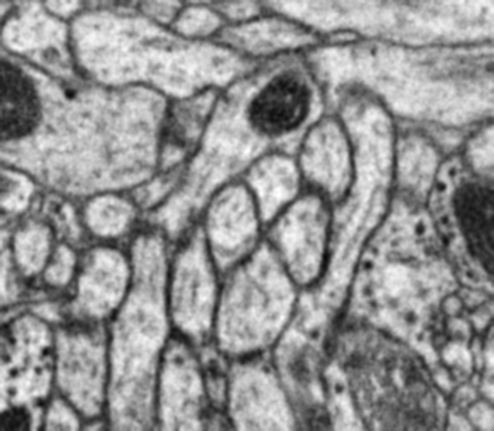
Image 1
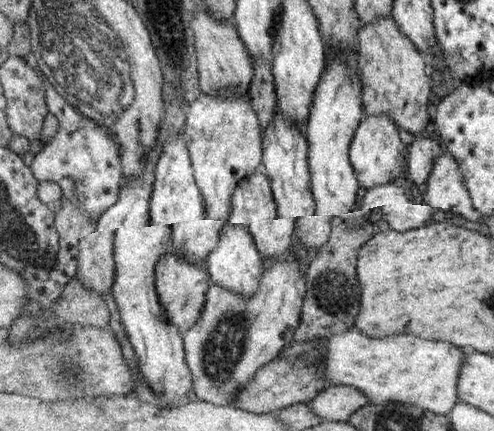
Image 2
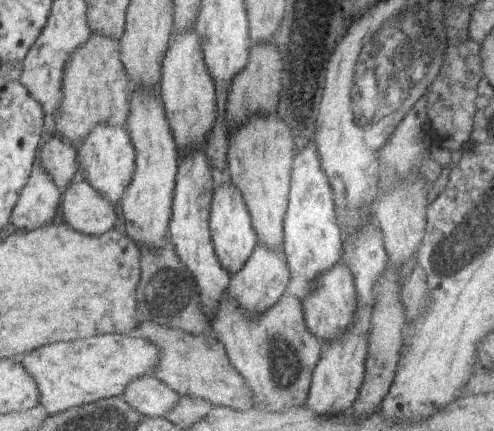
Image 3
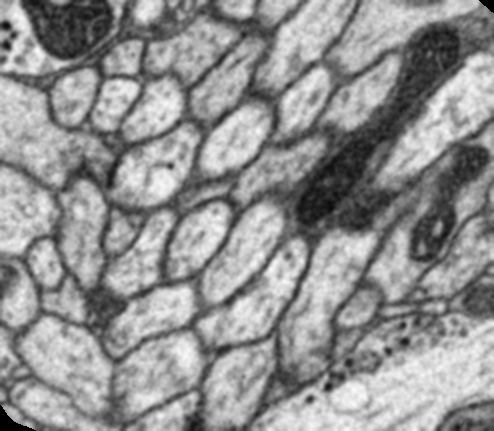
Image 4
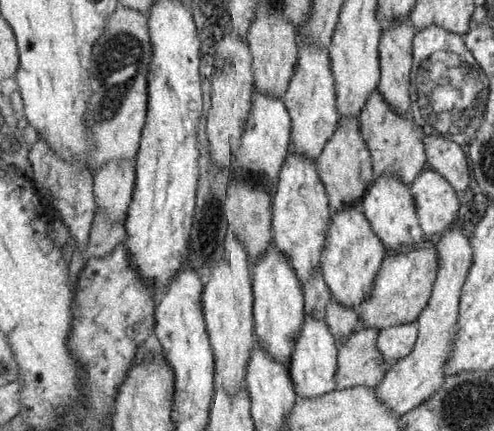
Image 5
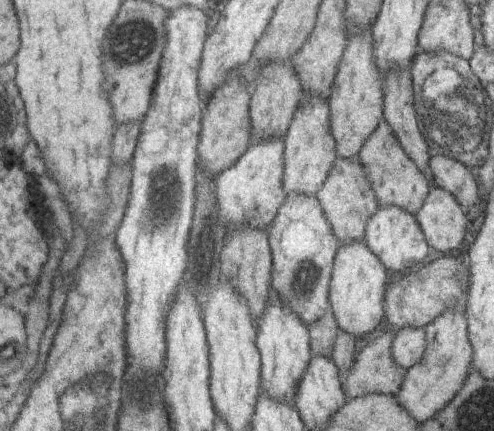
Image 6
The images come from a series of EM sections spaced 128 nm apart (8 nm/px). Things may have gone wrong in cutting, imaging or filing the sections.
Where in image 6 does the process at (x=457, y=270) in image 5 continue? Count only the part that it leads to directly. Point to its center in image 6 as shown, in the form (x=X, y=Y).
(x=431, y=386)

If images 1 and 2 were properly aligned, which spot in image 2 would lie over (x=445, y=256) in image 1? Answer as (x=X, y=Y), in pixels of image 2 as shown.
(x=37, y=189)

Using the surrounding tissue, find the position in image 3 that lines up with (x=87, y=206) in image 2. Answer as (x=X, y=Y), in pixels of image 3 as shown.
(x=396, y=205)

